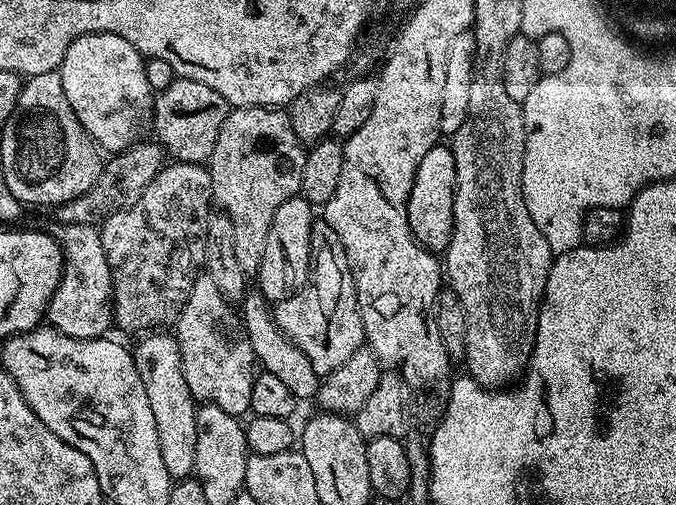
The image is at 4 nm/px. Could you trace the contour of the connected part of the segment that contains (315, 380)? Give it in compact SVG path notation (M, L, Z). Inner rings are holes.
M252 290L245 295L244 303L239 305L239 315L244 321L244 329L250 338L250 346L256 355L257 365L263 371L274 374L294 394L297 402L315 401L320 389L321 377L310 366L310 358L290 342L281 328L276 325L273 305L258 290Z

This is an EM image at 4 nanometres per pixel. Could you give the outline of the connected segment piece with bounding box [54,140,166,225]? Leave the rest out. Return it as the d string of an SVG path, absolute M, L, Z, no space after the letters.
M143 140L137 144L133 144L131 148L124 149L123 152L111 155L101 167L101 172L94 182L94 186L90 186L90 190L86 190L86 194L82 194L78 198L70 198L65 204L59 205L55 209L56 224L95 224L103 223L103 220L110 214L120 209L129 208L138 200L144 192L146 186L153 181L153 178L161 171L166 162L166 154L157 141Z

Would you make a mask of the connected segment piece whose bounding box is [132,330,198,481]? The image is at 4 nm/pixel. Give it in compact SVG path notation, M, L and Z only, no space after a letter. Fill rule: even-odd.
M156 330L137 340L140 341L134 347L132 360L136 364L138 378L142 378L142 387L146 389L150 410L154 413L158 450L162 450L162 458L158 463L166 466L173 481L183 480L196 471L194 450L198 450L198 402L190 394L190 386L186 386L186 374L182 374L182 354L178 350L175 335Z

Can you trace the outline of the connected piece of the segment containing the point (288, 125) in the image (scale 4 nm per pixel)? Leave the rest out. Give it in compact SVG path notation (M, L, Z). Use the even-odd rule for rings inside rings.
M232 108L229 111L226 122L222 122L222 130L214 142L211 160L207 161L206 167L210 178L212 179L212 198L213 201L227 214L230 222L234 226L234 255L238 258L238 266L242 266L245 277L252 278L259 273L262 266L262 254L266 251L266 234L270 234L270 222L274 222L274 214L278 211L278 206L286 202L286 198L297 195L302 186L302 166L306 155L306 145L294 134L292 123L288 117L287 111L280 108Z

